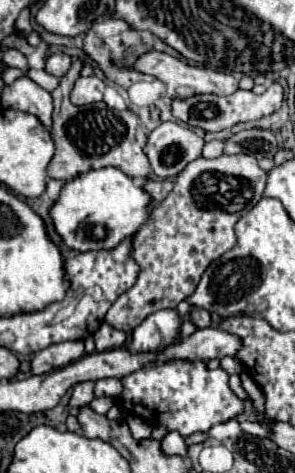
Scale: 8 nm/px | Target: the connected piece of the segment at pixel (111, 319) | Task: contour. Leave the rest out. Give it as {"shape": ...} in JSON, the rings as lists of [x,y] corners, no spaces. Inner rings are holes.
{"shape":[[[250,154],[220,156],[212,160],[198,158],[190,162],[190,166],[186,166],[178,174],[174,182],[174,190],[168,194],[168,198],[150,212],[144,226],[134,234],[132,256],[140,264],[138,280],[130,290],[118,296],[118,300],[110,306],[104,322],[116,330],[130,334],[152,312],[158,312],[164,308],[176,308],[178,302],[186,300],[196,290],[200,276],[204,274],[208,264],[236,246],[234,226],[246,214],[250,204],[252,206],[258,204],[264,192],[264,186],[266,186],[266,172],[258,166],[256,158],[250,158]]]}

